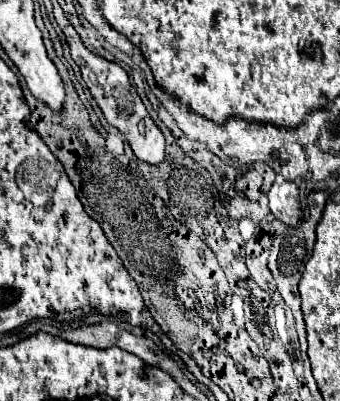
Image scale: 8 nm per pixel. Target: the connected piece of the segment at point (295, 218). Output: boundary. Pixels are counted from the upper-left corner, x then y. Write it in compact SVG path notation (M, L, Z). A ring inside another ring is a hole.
M282 182L282 184L272 184L268 192L270 200L270 210L272 214L282 220L288 226L296 226L300 222L300 198L298 198L298 188L294 182Z

